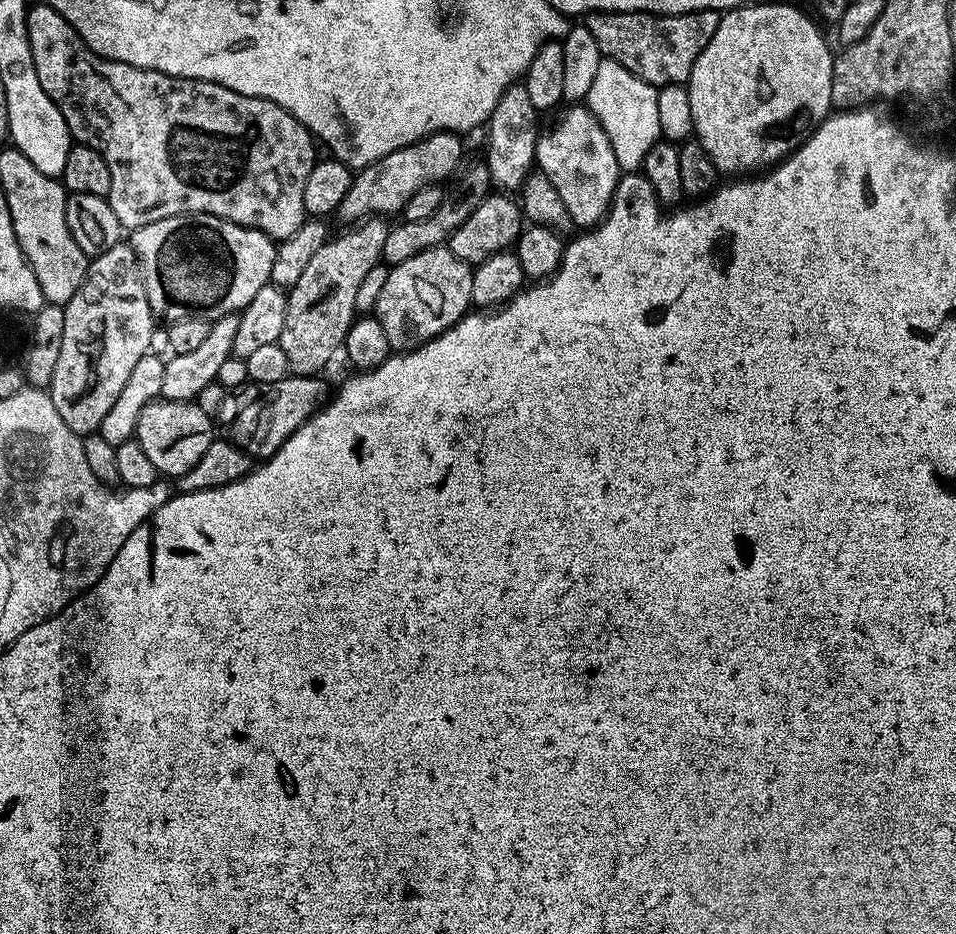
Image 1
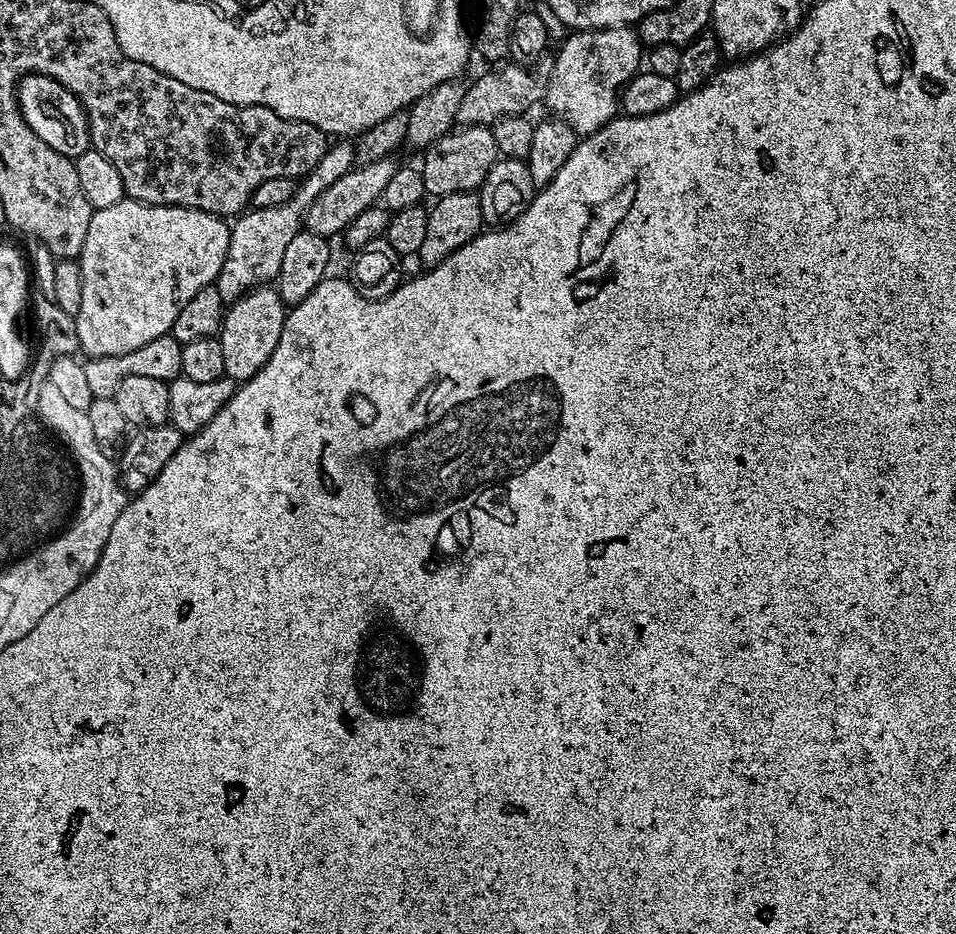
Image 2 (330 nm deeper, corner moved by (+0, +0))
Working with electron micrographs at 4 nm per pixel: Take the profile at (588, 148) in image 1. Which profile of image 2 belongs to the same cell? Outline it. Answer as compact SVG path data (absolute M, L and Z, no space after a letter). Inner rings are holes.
M635 27L573 31L557 50L552 73L546 76L543 107L548 107L553 117L566 121L577 137L589 136L616 119L618 93L641 68L642 45Z

